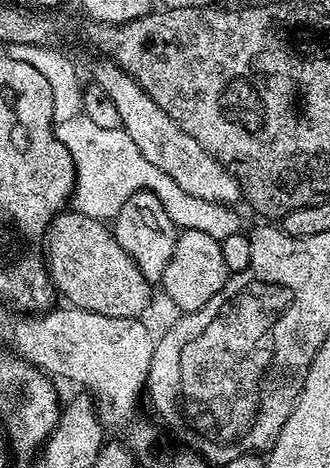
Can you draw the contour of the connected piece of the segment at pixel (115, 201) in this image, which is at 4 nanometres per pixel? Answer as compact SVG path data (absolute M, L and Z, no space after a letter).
M78 114L55 125L56 137L74 158L76 186L72 204L75 211L105 222L115 219L128 198L139 192L149 192L152 184L140 184L140 160L146 160L134 140L122 128L105 130L95 126L90 118Z

